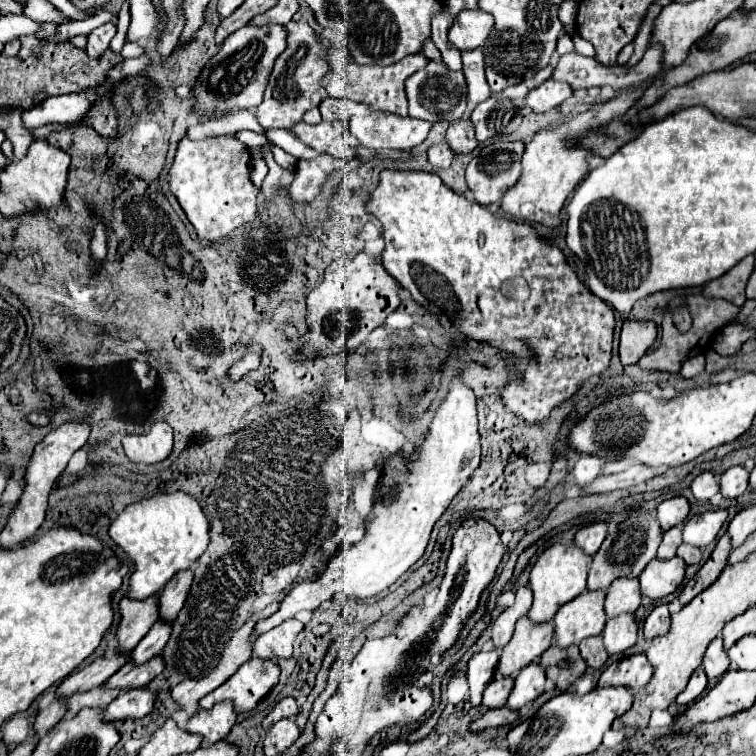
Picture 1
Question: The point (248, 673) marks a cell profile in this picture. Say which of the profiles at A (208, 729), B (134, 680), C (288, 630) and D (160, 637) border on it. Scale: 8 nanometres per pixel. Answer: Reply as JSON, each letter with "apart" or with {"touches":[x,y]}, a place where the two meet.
{"A":{"touches":[220,702]},"B":"apart","C":{"touches":[262,658]},"D":"apart"}

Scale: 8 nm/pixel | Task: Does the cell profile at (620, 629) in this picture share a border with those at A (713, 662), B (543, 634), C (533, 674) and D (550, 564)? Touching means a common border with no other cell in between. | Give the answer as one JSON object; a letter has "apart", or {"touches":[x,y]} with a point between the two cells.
{"A":"apart","B":"apart","C":"apart","D":"apart"}

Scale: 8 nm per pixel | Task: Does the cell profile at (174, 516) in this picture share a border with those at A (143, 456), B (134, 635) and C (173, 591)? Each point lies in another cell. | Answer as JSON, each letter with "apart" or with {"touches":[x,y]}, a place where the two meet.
{"A":"apart","B":{"touches":[140,599]},"C":{"touches":[172,579]}}

